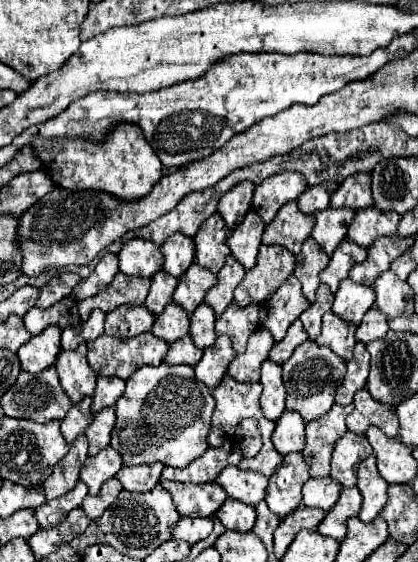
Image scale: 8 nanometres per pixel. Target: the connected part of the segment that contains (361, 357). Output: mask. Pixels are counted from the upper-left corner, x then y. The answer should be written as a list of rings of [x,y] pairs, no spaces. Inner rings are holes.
[[[363,343],[355,345],[355,355],[347,363],[347,375],[343,379],[343,385],[335,393],[335,403],[337,405],[349,405],[353,403],[353,395],[365,387],[369,375],[369,353]]]

